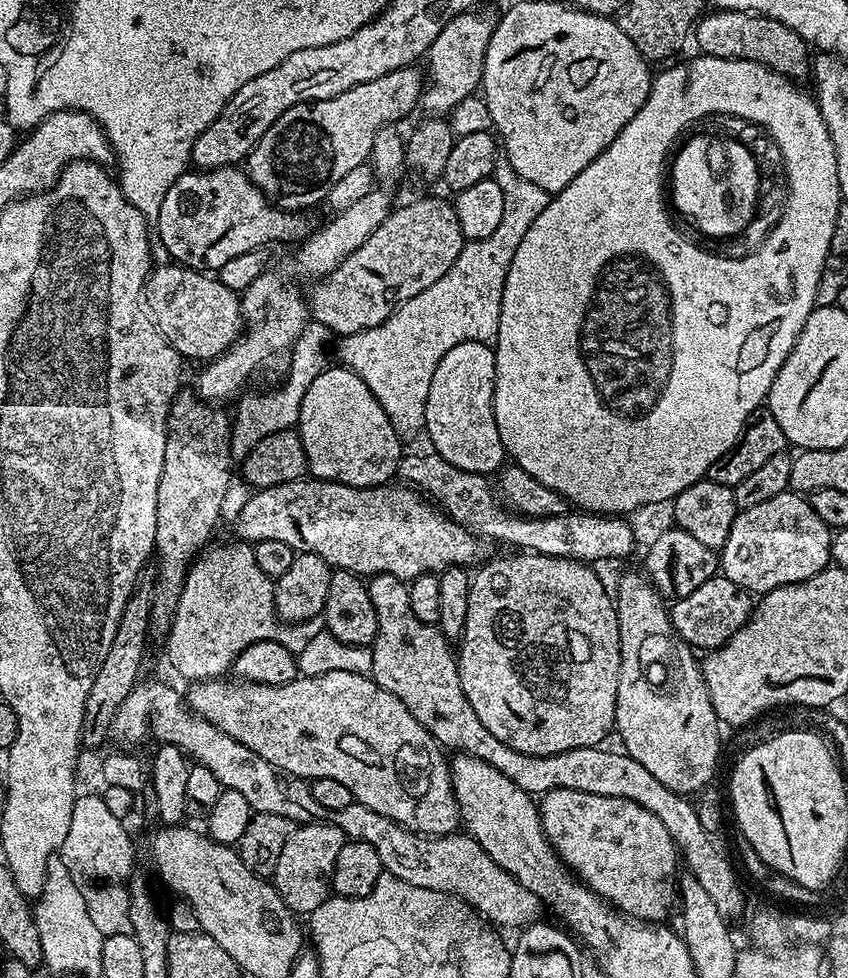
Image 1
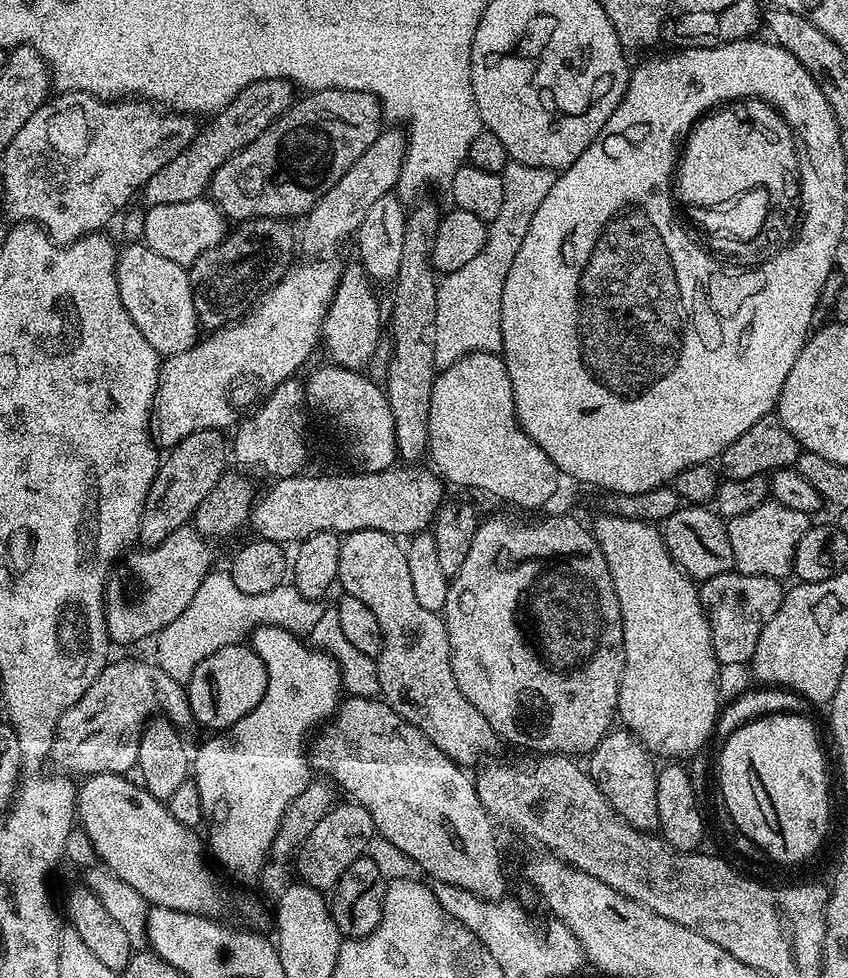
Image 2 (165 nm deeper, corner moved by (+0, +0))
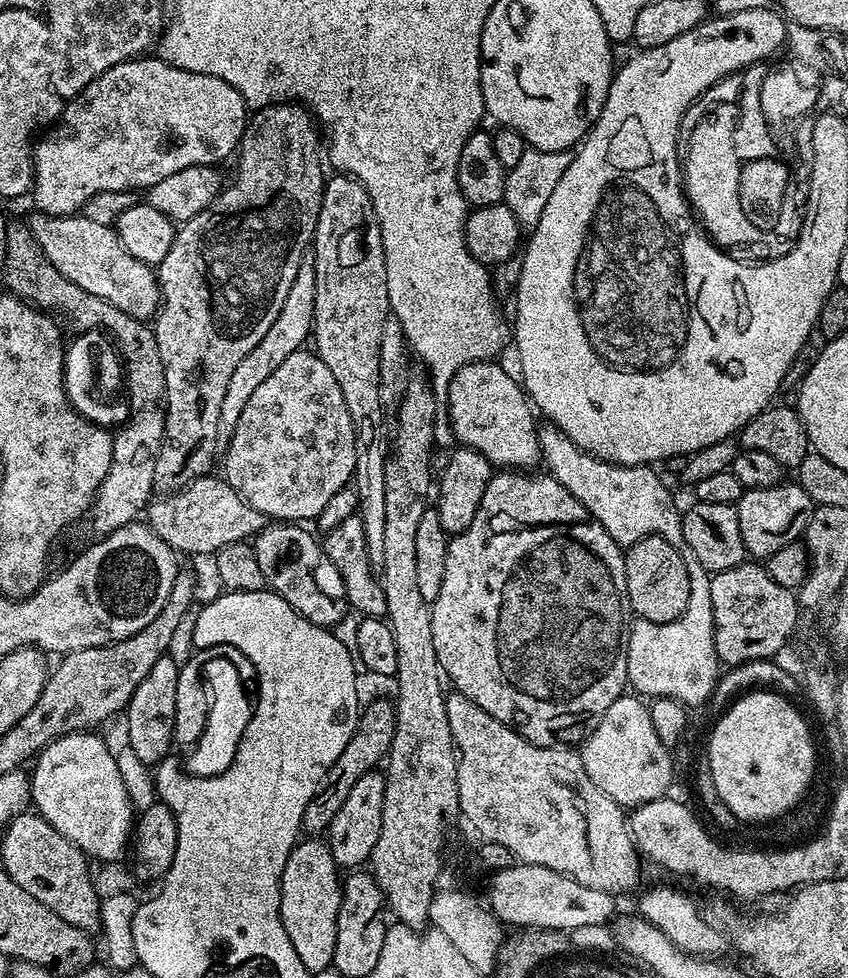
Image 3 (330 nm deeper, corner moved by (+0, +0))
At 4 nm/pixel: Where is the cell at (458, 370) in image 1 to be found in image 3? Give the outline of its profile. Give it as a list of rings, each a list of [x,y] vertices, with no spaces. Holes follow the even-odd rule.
[[[497,361],[468,363],[448,384],[448,413],[453,437],[463,446],[478,450],[496,468],[528,470],[541,461],[539,429],[523,385]]]

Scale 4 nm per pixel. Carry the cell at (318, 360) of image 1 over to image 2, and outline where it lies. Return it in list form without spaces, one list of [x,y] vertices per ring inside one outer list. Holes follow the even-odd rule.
[[[509,162],[503,172],[502,178],[502,210],[498,218],[488,224],[488,237],[486,246],[478,250],[478,254],[466,266],[459,270],[447,273],[436,286],[436,345],[434,358],[437,365],[447,366],[470,352],[499,353],[502,349],[502,286],[506,286],[506,274],[510,274],[510,266],[514,266],[514,258],[526,239],[526,230],[530,230],[530,222],[538,206],[550,194],[556,181],[557,173],[550,168],[542,166],[526,166]]]

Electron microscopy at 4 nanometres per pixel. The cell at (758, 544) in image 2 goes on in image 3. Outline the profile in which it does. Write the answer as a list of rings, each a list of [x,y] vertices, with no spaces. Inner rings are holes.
[[[781,482],[769,488],[747,489],[734,507],[738,514],[738,526],[742,526],[745,553],[752,558],[767,558],[774,554],[774,550],[782,550],[782,546],[790,546],[803,537],[814,505],[810,494],[806,494],[800,484]]]

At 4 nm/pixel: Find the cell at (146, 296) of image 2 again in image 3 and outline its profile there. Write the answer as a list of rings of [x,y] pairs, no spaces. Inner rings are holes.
[[[39,210],[26,220],[28,230],[38,242],[42,254],[74,286],[82,286],[86,294],[94,294],[110,306],[118,306],[126,314],[148,322],[160,306],[160,281],[153,265],[144,264],[131,256],[116,237],[115,227],[98,226],[98,222],[82,214],[75,216],[47,216]]]

